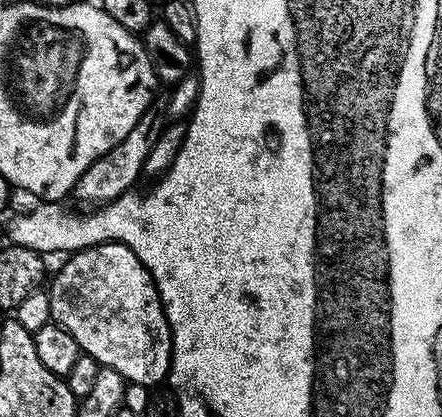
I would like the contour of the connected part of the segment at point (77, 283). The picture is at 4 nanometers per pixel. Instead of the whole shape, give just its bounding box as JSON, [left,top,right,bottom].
[48,244,173,388]

